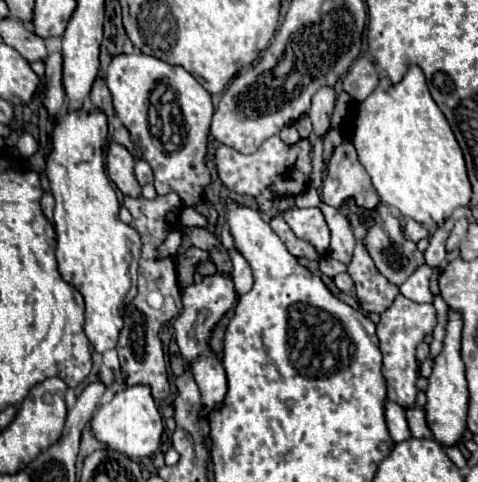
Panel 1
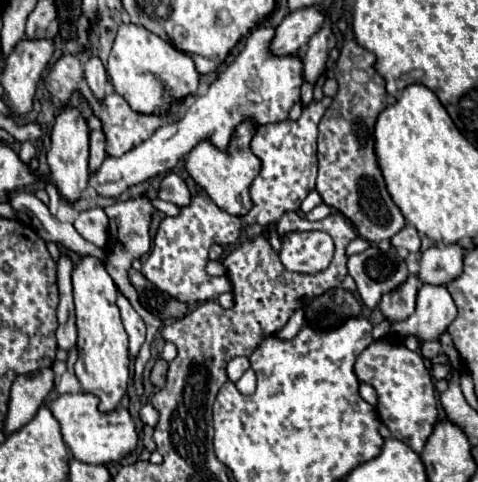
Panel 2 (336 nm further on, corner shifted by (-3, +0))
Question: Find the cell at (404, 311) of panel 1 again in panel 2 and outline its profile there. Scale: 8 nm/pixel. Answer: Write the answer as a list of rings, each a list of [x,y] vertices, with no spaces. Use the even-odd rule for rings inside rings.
[[[392,335],[382,337],[368,345],[354,363],[354,373],[360,383],[368,383],[378,393],[378,417],[390,429],[390,433],[412,447],[416,453],[422,451],[428,435],[438,421],[438,401],[434,393],[432,375],[424,365],[422,355],[408,351],[404,343]]]

